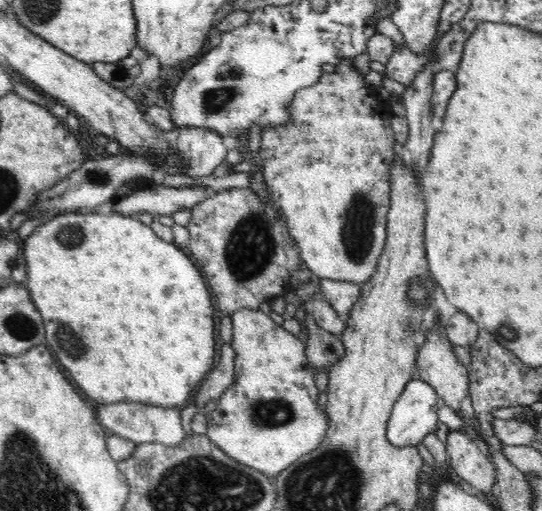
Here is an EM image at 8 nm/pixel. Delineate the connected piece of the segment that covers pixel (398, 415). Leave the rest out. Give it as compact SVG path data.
M413 379L407 383L403 393L393 405L387 427L387 438L390 444L396 447L417 446L427 435L435 433L437 423L439 423L438 406L446 406L445 402L437 396L435 388L421 379Z

